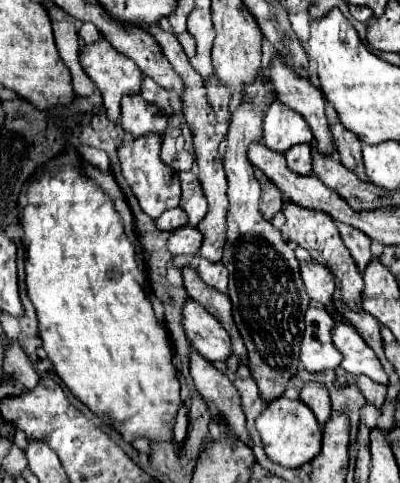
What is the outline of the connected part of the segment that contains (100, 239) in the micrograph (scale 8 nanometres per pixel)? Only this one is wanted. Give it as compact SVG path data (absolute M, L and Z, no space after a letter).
M75 167L45 169L41 178L28 184L23 230L27 248L27 292L37 310L39 338L43 340L43 348L53 362L57 376L77 400L91 408L93 414L109 418L125 442L131 444L137 438L145 438L149 444L171 442L173 424L183 404L181 384L172 363L167 332L157 320L143 286L139 284L143 278L135 262L135 246L129 242L111 198L95 180L87 178Z

